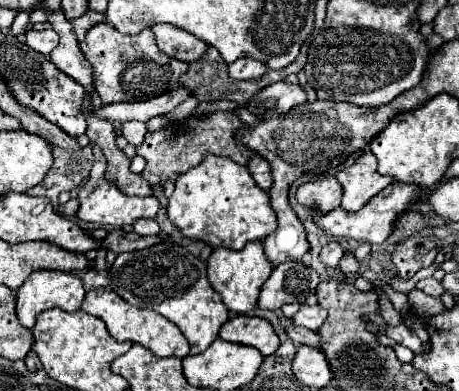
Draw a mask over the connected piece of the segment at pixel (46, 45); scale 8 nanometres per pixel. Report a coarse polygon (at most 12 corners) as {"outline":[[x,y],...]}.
{"outline":[[52,29],[26,31],[26,45],[42,55],[58,47]]}

